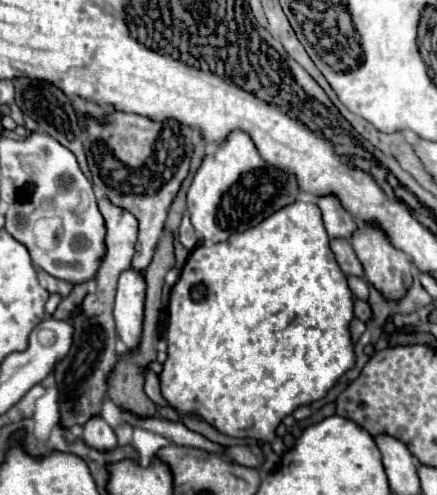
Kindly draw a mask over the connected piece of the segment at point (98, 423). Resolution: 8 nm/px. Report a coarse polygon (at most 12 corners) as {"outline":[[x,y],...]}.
{"outline":[[98,415],[82,437],[100,451],[116,447],[112,427]]}

